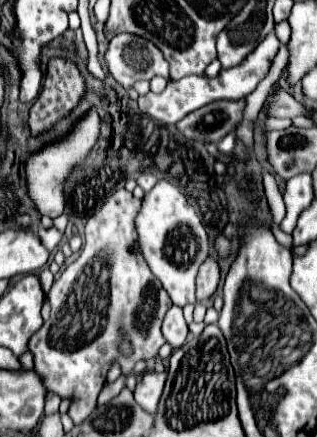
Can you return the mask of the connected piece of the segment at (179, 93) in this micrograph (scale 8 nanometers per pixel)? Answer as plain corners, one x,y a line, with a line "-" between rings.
269,33
257,47
255,51
251,51
251,55
247,55
247,59
243,59
243,63
239,63
239,67
231,67
231,69
221,69
217,77
209,79
205,75
191,75
191,77
183,77
179,81
169,81
163,93
153,93
149,91
145,97
139,97
139,109
147,115
151,115
153,119
157,119
159,123
167,123
167,125
175,125
179,123
185,115
189,115
191,111
213,103
213,101
239,101
243,97
247,97
251,91
255,91
255,87
259,85
259,81
267,75
273,57
277,55
281,43
275,37
275,33

